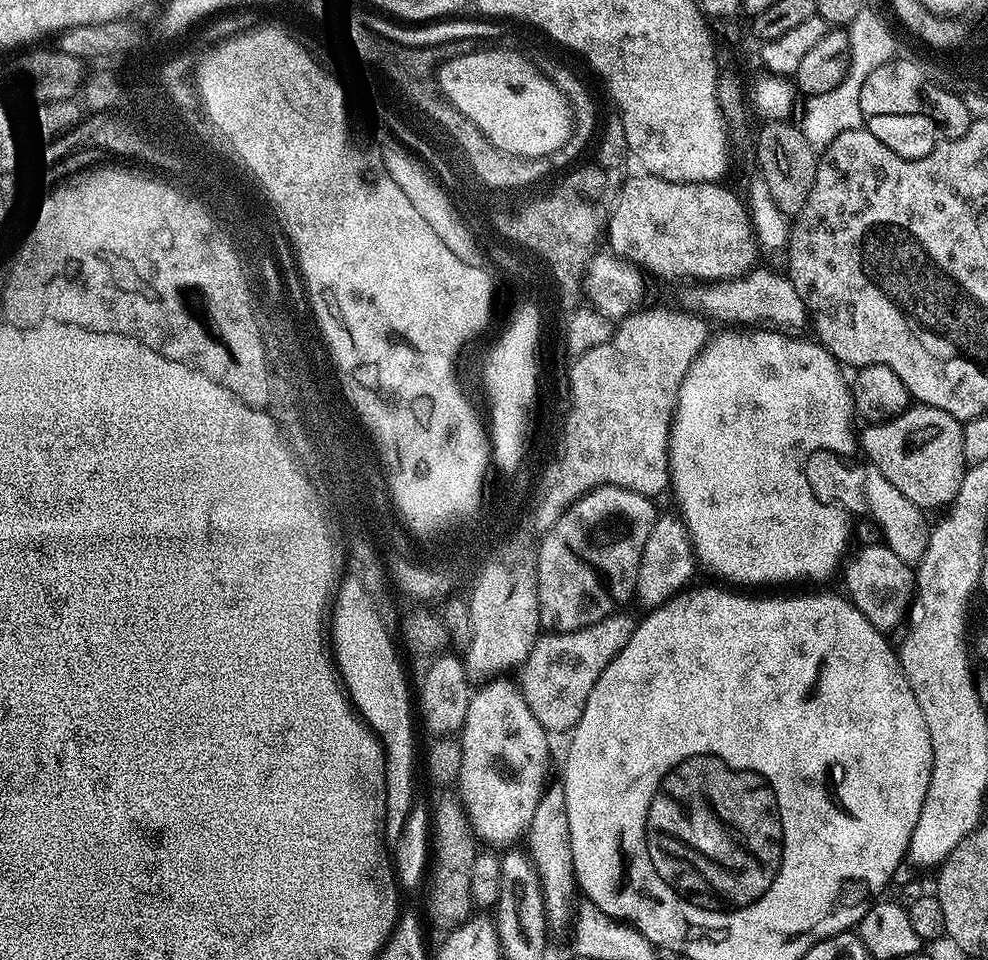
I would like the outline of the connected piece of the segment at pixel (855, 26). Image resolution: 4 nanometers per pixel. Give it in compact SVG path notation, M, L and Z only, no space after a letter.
M865 10L854 18L846 28L848 41L852 50L850 52L850 62L848 63L848 73L846 78L834 86L834 90L826 90L826 94L807 97L804 104L804 121L799 121L798 126L804 132L806 142L817 150L823 150L838 138L846 130L854 130L865 123L866 117L862 114L862 82L878 70L888 60L897 55L896 40L892 37L892 32L880 21L880 16L871 10Z

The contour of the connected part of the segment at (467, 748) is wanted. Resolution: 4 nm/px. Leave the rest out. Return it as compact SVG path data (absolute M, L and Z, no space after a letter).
M497 678L477 687L469 699L464 727L458 736L461 748L461 770L458 779L460 793L458 799L464 805L464 813L477 841L485 840L499 850L507 849L516 839L527 833L534 818L534 810L546 787L548 776L548 740L549 733L530 714L519 687L508 678Z

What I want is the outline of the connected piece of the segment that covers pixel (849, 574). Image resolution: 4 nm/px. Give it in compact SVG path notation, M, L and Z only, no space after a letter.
M881 542L876 545L866 545L859 549L856 557L849 559L843 565L842 577L848 587L847 595L852 605L869 620L878 631L888 634L891 628L905 623L908 610L914 595L913 565L902 562L894 550Z

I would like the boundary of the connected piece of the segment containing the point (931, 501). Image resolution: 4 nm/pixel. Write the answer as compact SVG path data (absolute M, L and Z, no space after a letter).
M917 403L910 406L902 414L898 414L893 420L887 420L881 424L868 424L865 432L858 436L858 444L868 455L868 464L877 468L896 489L906 494L914 506L931 510L931 508L947 509L956 500L956 495L962 490L962 478L966 471L964 463L964 451L962 450L962 434L964 424L956 420L946 410L938 410L929 404Z

